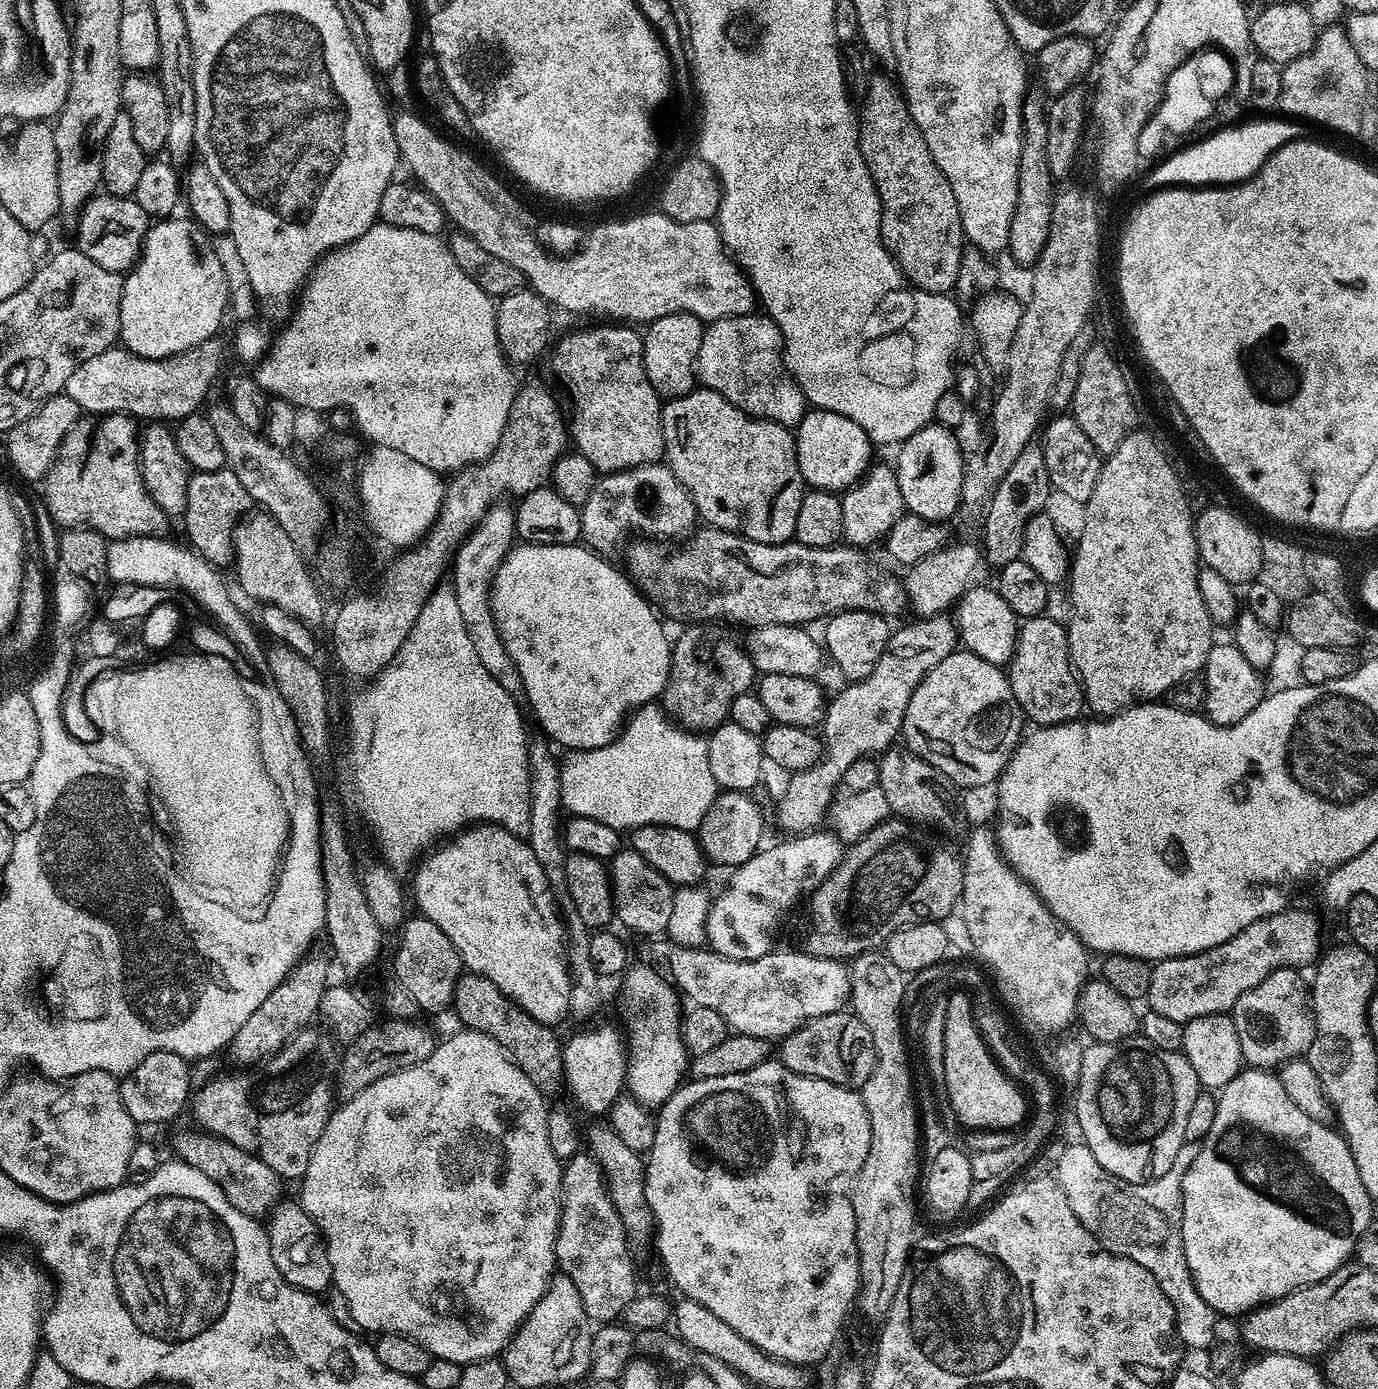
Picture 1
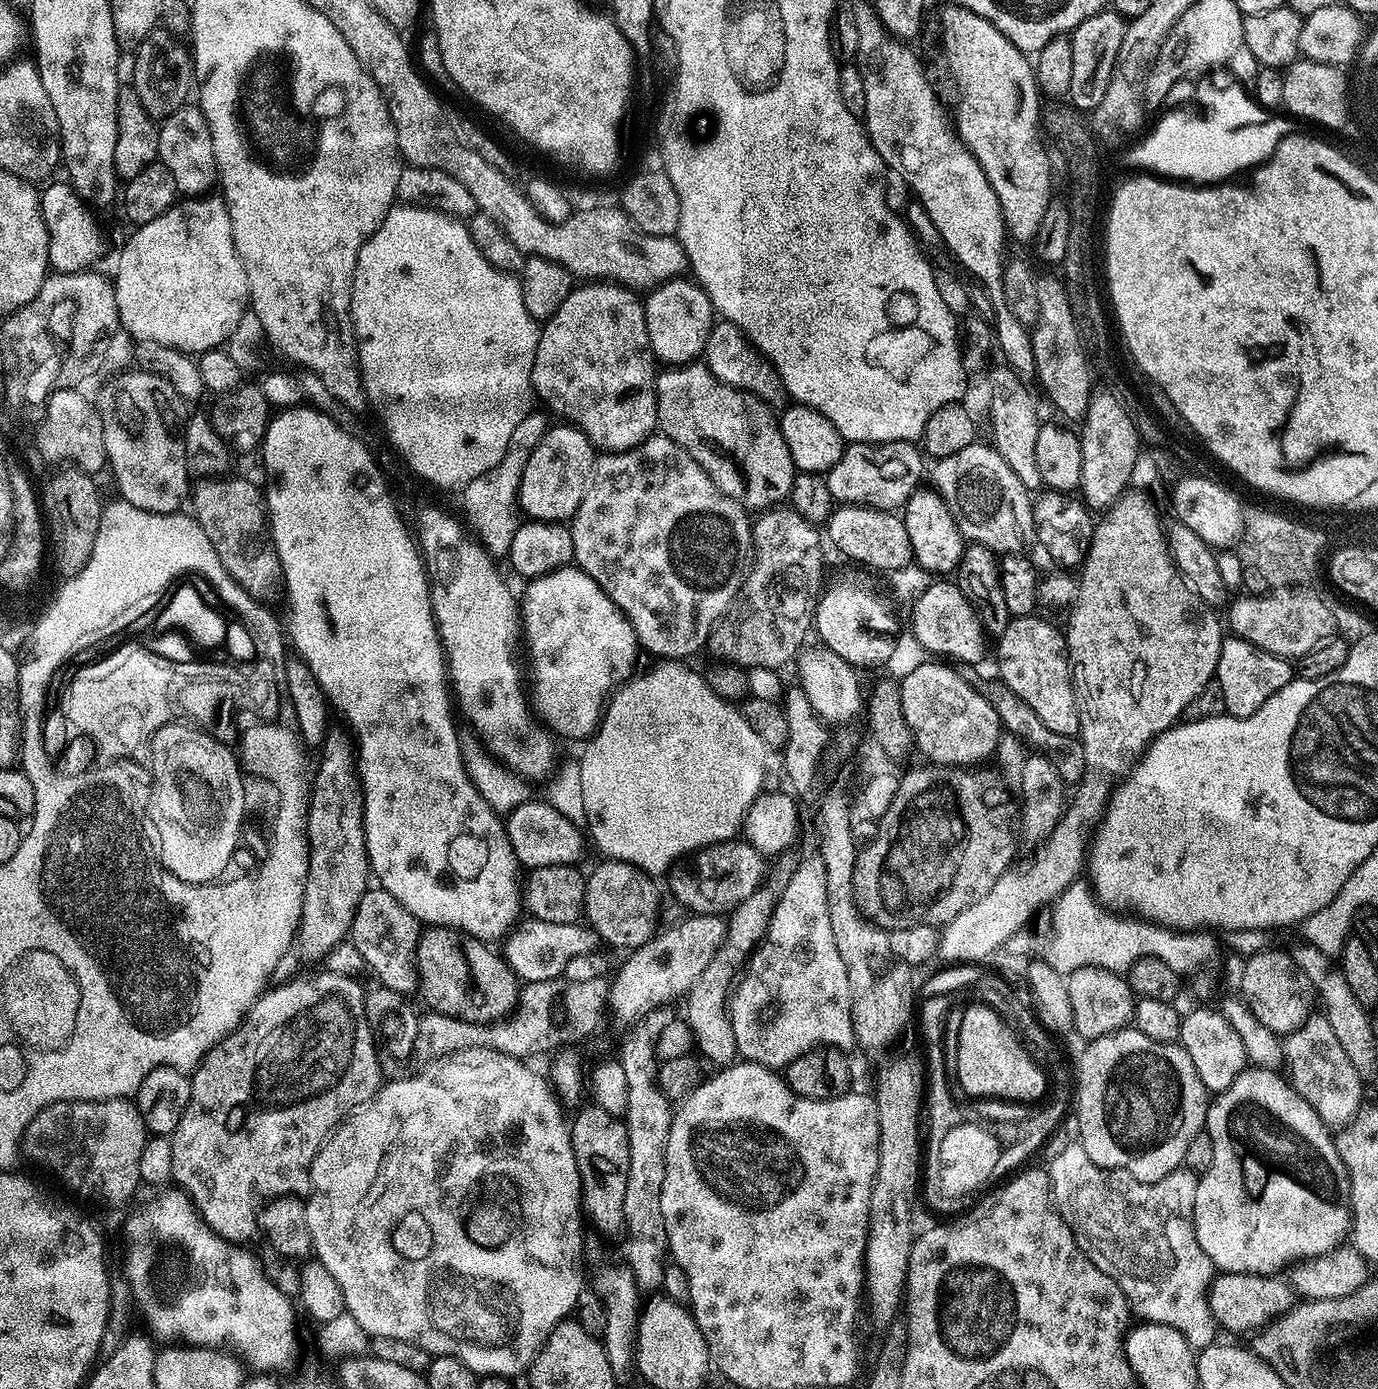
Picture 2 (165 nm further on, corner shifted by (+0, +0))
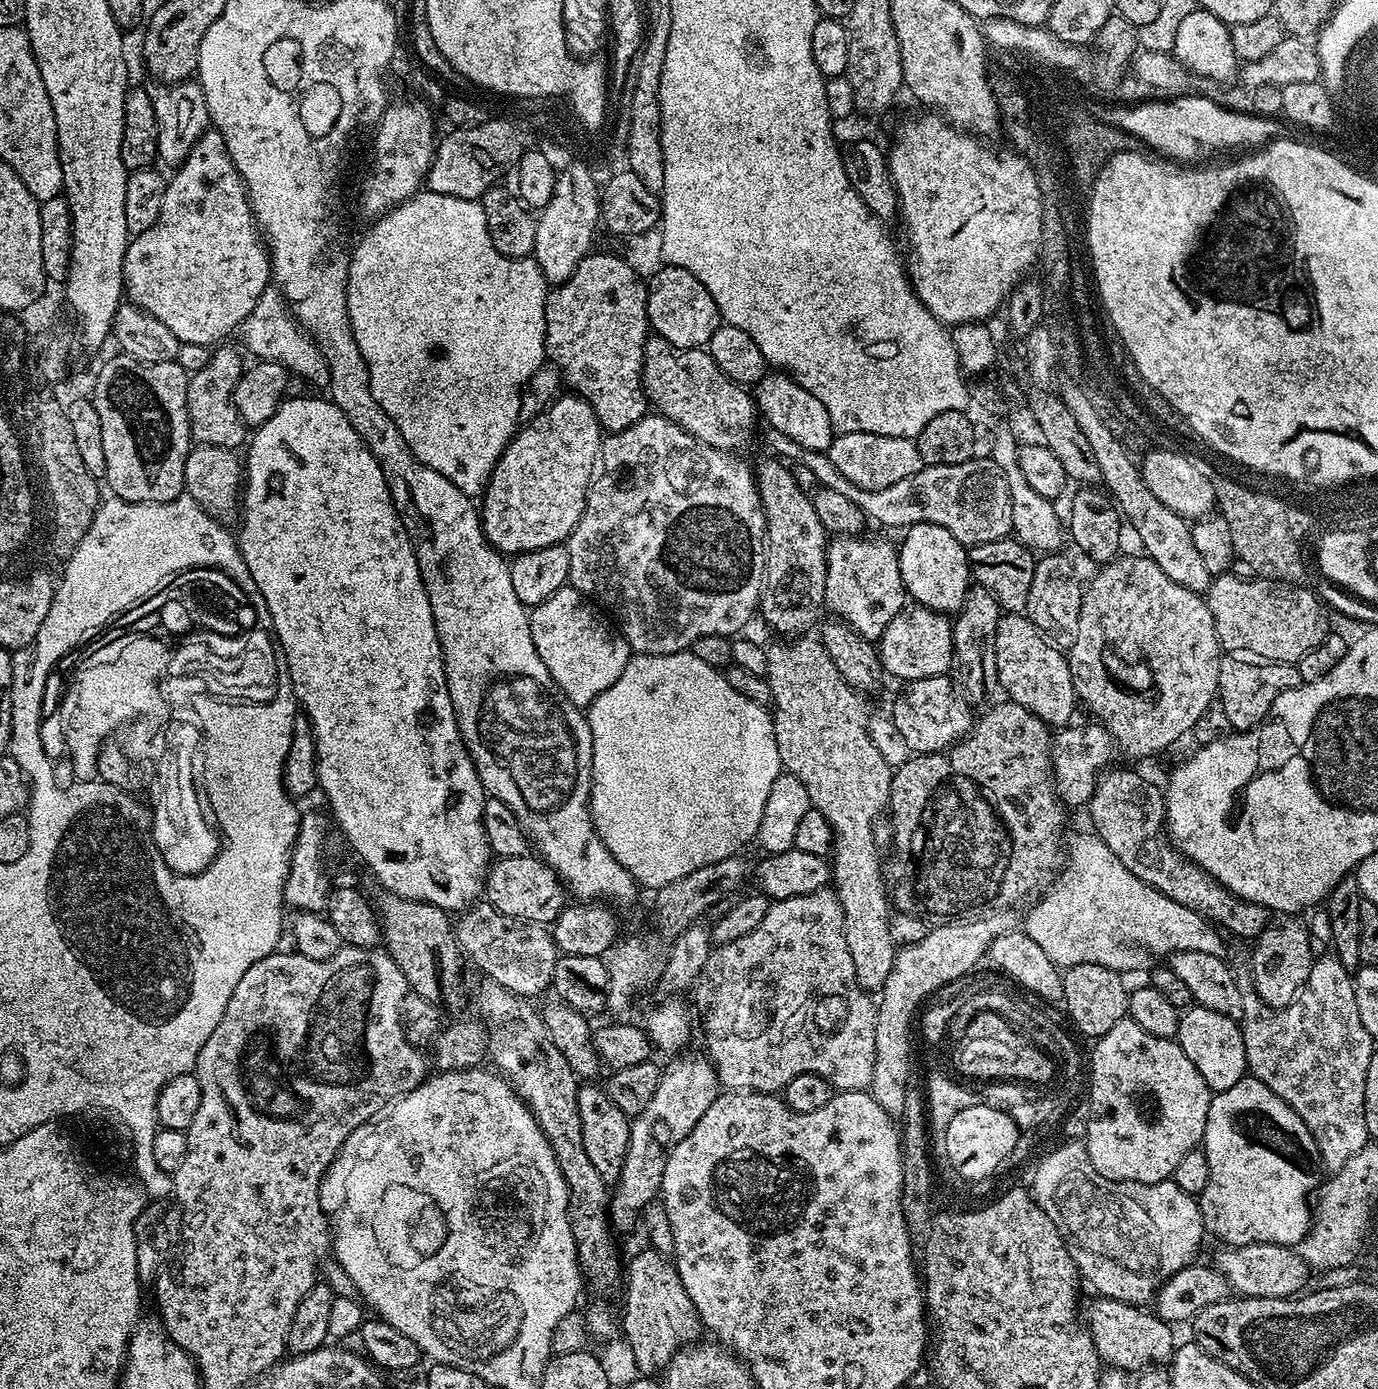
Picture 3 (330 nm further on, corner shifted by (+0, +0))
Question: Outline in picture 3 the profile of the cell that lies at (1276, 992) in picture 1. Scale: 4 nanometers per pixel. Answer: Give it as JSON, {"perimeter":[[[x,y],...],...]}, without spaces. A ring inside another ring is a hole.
{"perimeter":[[[1300,918],[1281,920],[1284,920],[1281,924],[1279,922],[1269,924],[1268,929],[1251,945],[1253,948],[1252,969],[1250,969],[1252,985],[1262,998],[1262,1002],[1279,1009],[1292,1003],[1299,996],[1304,983],[1310,978],[1310,970],[1314,963],[1309,925],[1305,921],[1303,924]]]}

